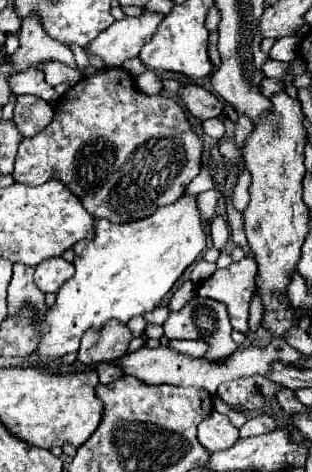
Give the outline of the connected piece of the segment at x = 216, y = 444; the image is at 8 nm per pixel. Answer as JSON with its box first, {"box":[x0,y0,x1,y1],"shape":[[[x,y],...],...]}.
{"box":[198,411,238,453],"shape":[[[214,411],[198,425],[198,441],[210,453],[222,451],[238,441],[238,429],[232,427],[226,415]]]}

